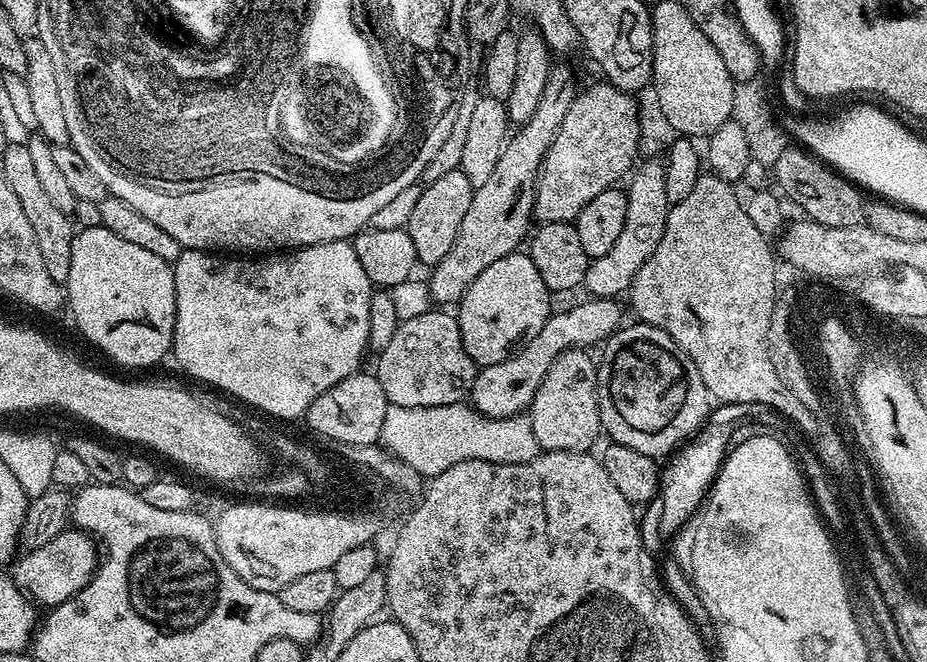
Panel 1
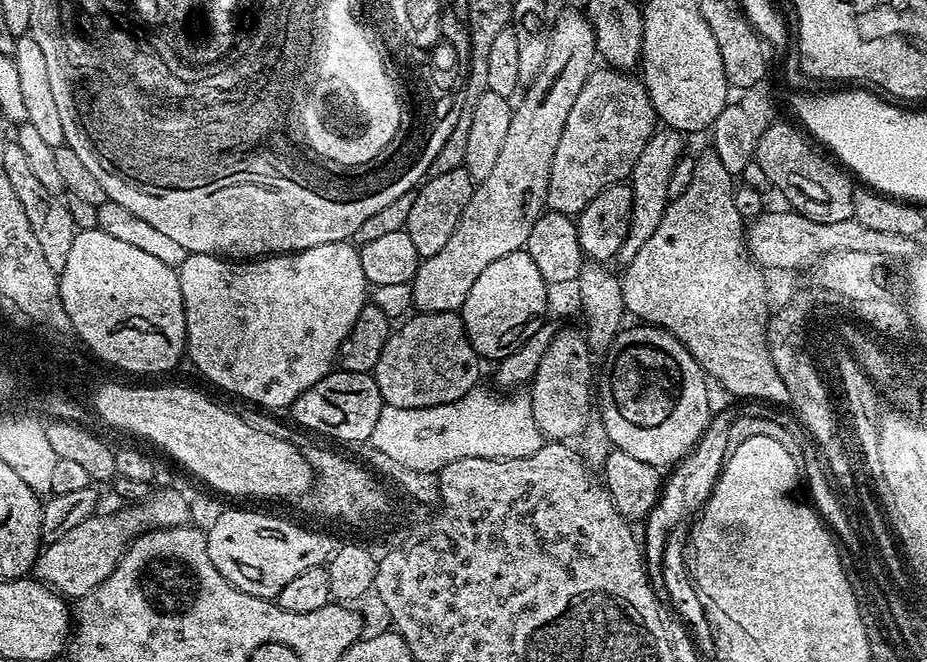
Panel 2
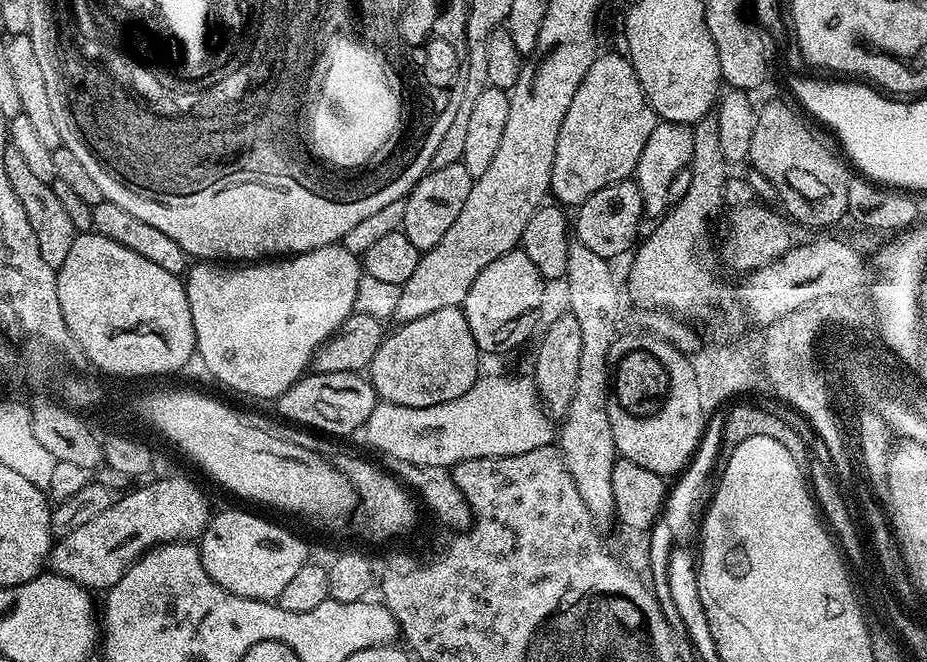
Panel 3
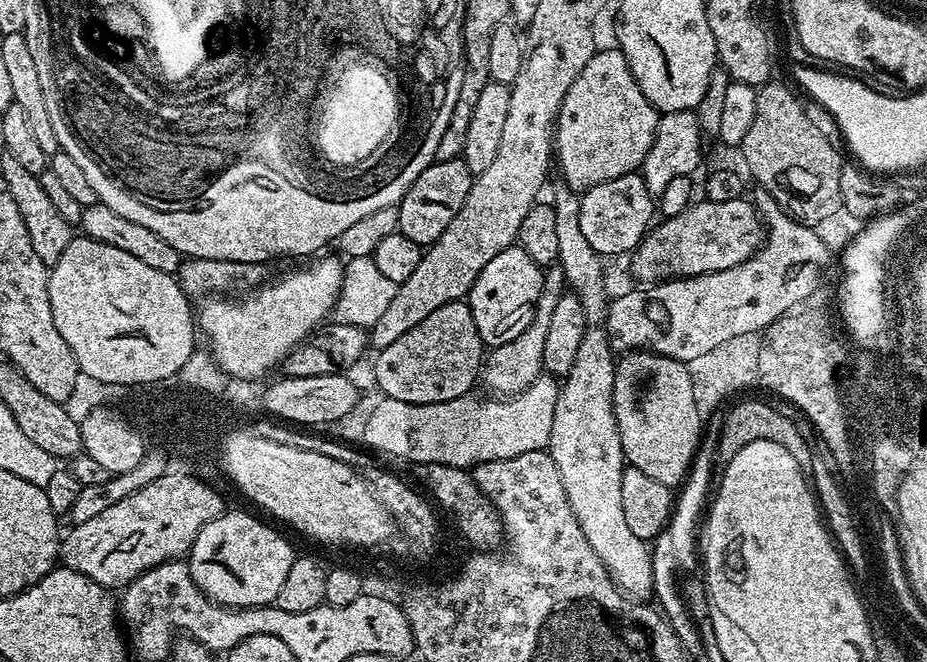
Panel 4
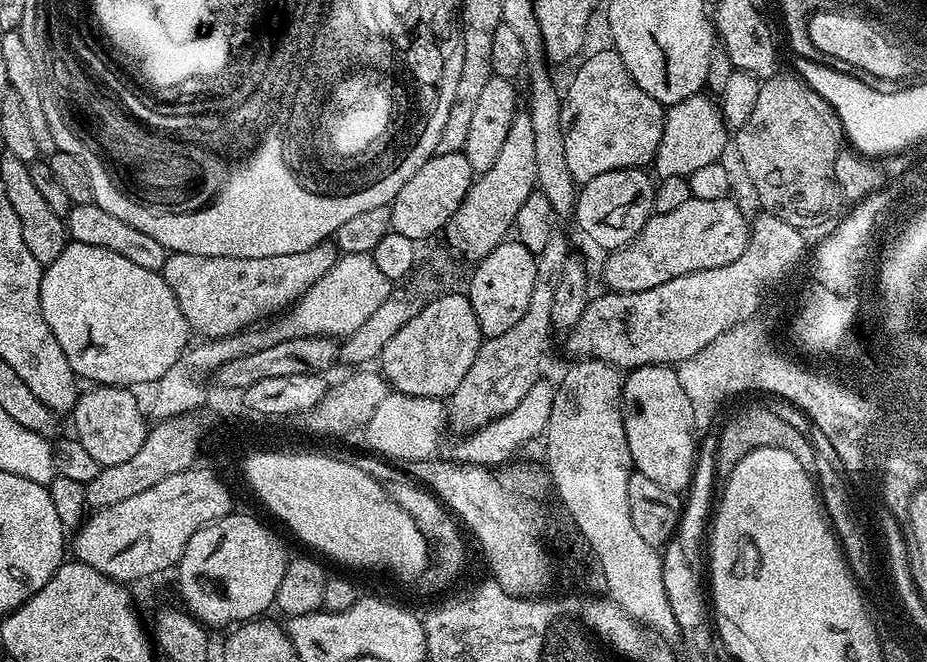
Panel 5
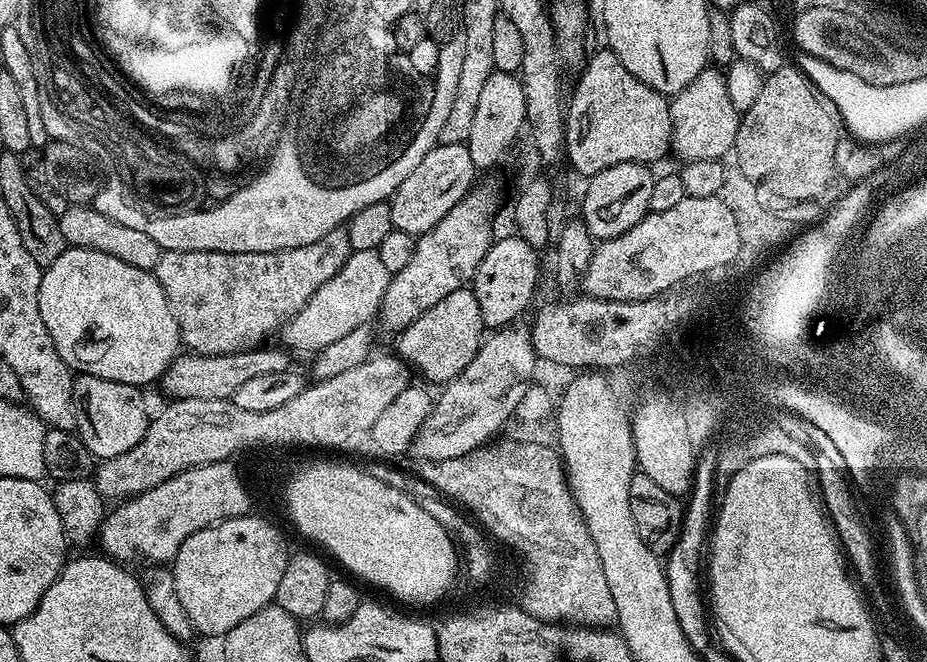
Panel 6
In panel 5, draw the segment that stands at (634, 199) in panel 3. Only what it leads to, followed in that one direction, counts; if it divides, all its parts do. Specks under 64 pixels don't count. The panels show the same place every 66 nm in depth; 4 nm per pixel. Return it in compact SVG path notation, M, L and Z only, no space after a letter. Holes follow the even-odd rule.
M623 168L583 181L576 193L574 221L598 247L603 250L621 248L644 229L656 207L656 184L648 174L643 168Z

